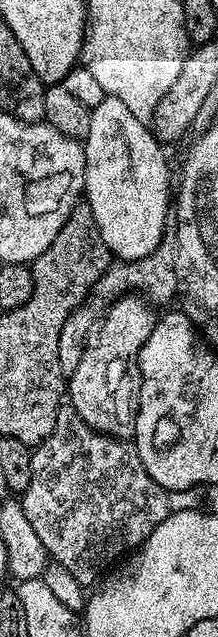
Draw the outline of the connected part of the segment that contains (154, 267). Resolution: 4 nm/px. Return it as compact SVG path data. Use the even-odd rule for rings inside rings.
M171 230L164 232L163 240L153 250L151 256L143 257L140 260L112 262L105 270L105 274L101 274L98 282L91 287L90 295L88 295L86 301L76 306L73 314L69 314L69 318L65 318L65 326L61 326L61 334L57 338L59 369L64 374L70 374L77 368L77 362L83 357L83 349L88 347L109 301L116 294L145 294L147 303L152 306L167 304L170 300L174 301L177 296L176 262L175 233Z

